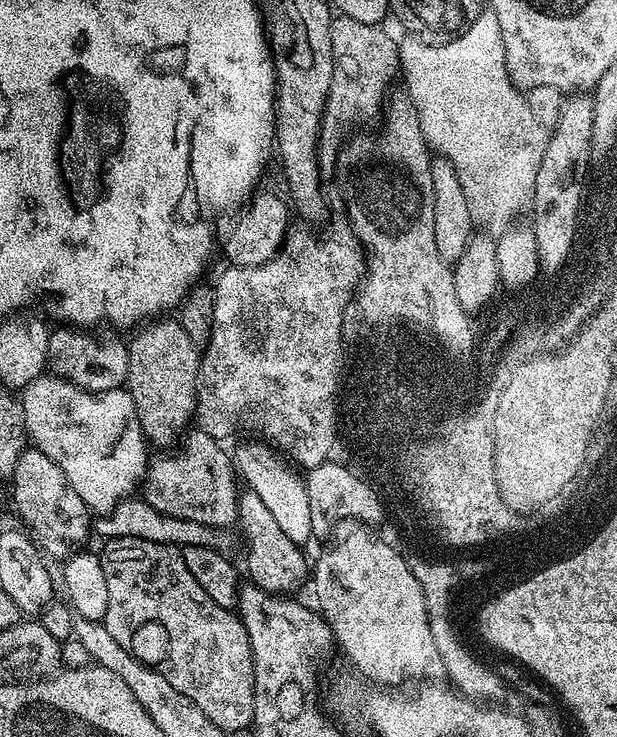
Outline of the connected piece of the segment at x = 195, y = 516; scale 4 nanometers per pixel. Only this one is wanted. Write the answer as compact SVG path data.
M202 430L195 431L189 431L179 447L172 450L177 452L160 456L157 460L155 457L149 463L146 479L142 484L142 496L159 512L227 529L238 520L242 491L241 485L236 485L238 468L233 457L232 460L228 457L227 450L219 444L216 436L206 434Z

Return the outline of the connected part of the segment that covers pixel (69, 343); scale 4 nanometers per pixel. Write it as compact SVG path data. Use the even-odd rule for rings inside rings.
M56 326L53 327L48 333L48 362L47 367L50 369L51 375L60 376L63 380L70 381L71 384L76 384L80 388L85 388L87 392L109 392L115 388L128 384L128 373L130 371L128 367L128 344L125 341L120 341L116 336L99 336L99 331L85 330L79 326Z

